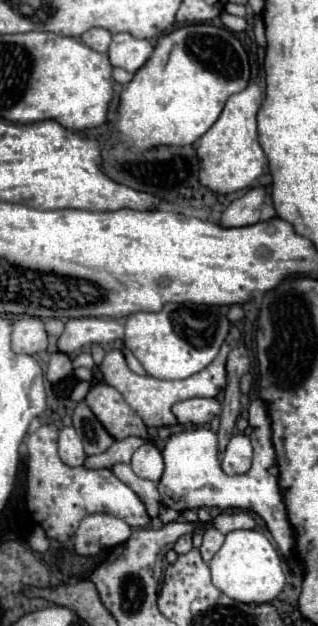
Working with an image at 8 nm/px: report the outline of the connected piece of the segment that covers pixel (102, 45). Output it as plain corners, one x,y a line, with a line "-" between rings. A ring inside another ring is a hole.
90,28
88,32
82,34
82,42
96,52
108,52
110,40
112,40
112,34
104,28

